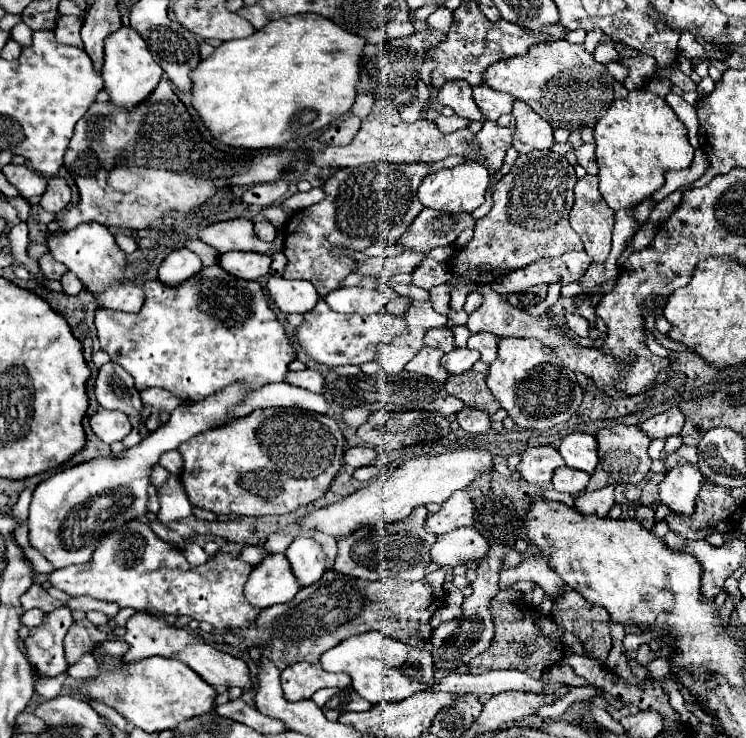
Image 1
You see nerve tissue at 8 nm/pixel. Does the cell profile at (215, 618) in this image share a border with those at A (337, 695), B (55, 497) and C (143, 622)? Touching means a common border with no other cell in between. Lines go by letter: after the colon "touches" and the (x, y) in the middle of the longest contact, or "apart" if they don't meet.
A: apart
B: touches (97, 543)
C: touches (148, 611)

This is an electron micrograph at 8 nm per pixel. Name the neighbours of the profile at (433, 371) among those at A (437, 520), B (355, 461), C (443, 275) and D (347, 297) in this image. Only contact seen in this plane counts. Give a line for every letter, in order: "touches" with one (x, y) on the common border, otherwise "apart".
A: apart
B: apart
C: apart
D: apart

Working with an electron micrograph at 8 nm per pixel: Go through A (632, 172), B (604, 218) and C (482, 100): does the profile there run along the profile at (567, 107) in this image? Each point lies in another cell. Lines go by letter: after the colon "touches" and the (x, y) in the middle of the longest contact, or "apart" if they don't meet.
A: touches (605, 114)
B: apart
C: touches (499, 91)

